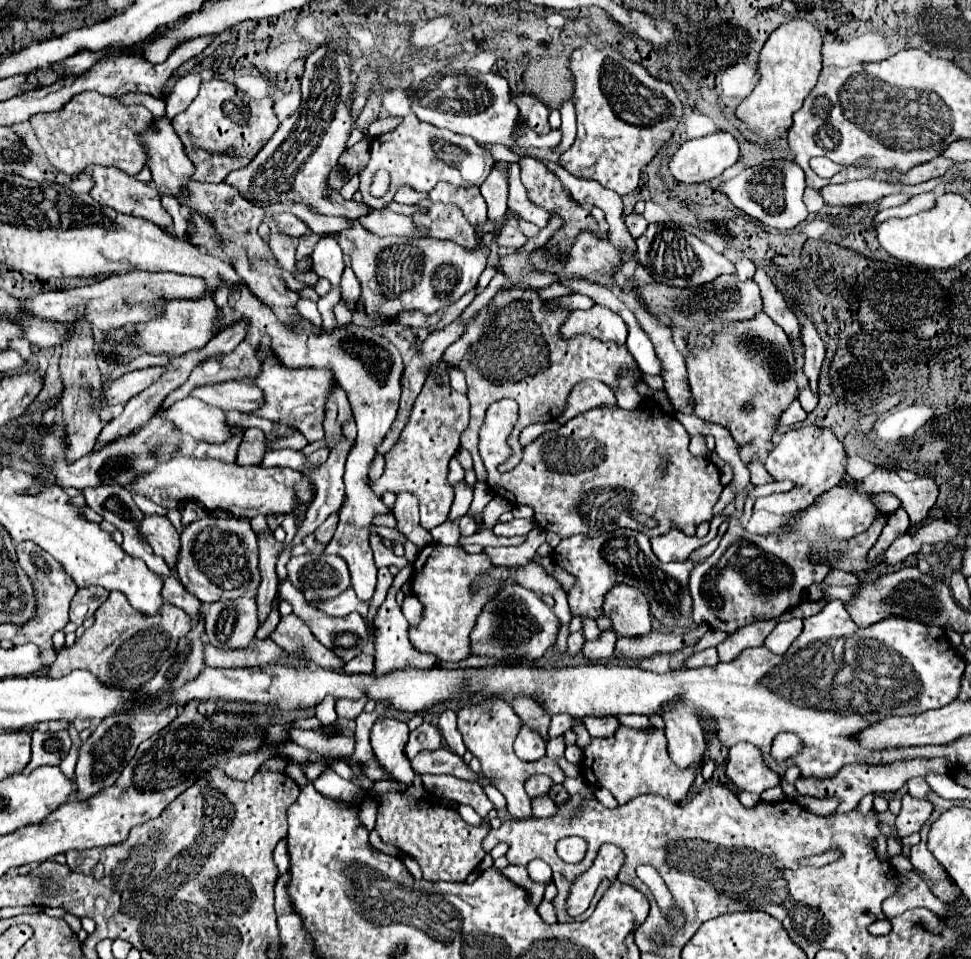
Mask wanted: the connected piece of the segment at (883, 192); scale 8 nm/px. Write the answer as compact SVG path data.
M933 178L919 186L907 186L907 184L897 186L897 184L887 184L881 180L855 180L855 182L843 182L843 184L827 184L825 188L821 188L821 196L827 206L857 206L857 204L875 202L895 192L907 192L911 196L921 192L931 192L941 182L943 178Z

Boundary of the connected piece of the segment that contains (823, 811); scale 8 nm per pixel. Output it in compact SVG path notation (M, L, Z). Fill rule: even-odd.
M801 796L799 804L817 816L829 816L837 808L837 800L815 800L809 796Z

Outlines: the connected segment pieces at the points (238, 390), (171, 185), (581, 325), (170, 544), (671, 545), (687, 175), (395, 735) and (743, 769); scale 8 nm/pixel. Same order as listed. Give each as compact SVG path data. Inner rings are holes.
M231 380L223 384L211 384L197 388L195 394L191 394L211 406L221 408L223 412L239 410L239 412L255 412L265 404L263 390L243 382L243 380Z
M167 116L155 118L151 128L139 136L139 144L147 154L147 166L153 172L153 182L159 192L177 196L189 182L193 172L191 160L183 152L181 140L175 136Z
M595 304L589 310L573 310L569 318L561 324L559 334L565 340L579 334L589 334L597 340L613 340L617 344L625 344L627 324L619 314Z
M145 514L137 528L139 528L141 540L147 542L155 554L163 556L167 564L175 568L175 556L179 550L179 534L175 526L169 522L169 518L157 516L157 514Z
M715 516L710 522L710 531L703 538L687 536L679 528L671 528L669 532L665 532L661 536L651 538L651 548L661 562L683 562L683 560L687 560L687 556L695 548L706 545L713 540L717 536L721 523L728 518L728 516Z
M717 132L685 142L671 158L669 170L679 182L709 182L739 160L737 138L729 132Z
M381 718L373 724L371 746L373 746L373 754L379 766L385 768L385 772L391 774L395 782L411 786L416 773L403 752L407 734L409 734L409 728L405 722Z
M737 744L729 750L727 776L739 790L753 794L761 794L763 790L779 784L779 776L769 768L763 768L759 750L751 748L751 744Z

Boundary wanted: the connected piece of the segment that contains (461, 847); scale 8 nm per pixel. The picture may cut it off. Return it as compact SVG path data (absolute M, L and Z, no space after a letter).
M387 794L387 798L379 800L379 814L375 830L385 842L395 844L405 854L413 856L423 868L425 880L447 880L447 882L463 882L469 872L477 868L483 860L485 851L481 848L481 840L489 834L486 824L471 826L463 822L457 810L432 803L429 800L407 800L407 794Z

